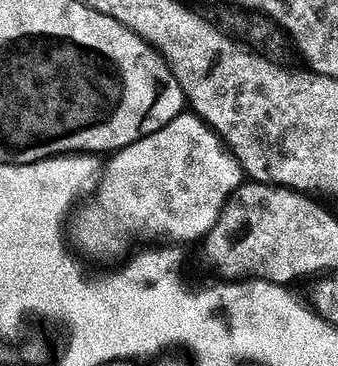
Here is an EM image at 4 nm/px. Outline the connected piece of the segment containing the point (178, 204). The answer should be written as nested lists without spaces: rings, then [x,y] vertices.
[[[180,115],[156,134],[122,148],[105,161],[96,189],[98,204],[88,205],[82,213],[79,211],[73,217],[73,243],[76,248],[78,243],[79,253],[118,256],[122,252],[122,244],[118,239],[129,232],[139,232],[142,236],[163,236],[166,242],[201,241],[212,230],[212,226],[216,226],[220,214],[226,209],[226,203],[243,183],[242,165],[226,147],[222,137],[201,116]]]

